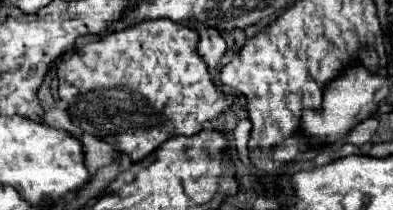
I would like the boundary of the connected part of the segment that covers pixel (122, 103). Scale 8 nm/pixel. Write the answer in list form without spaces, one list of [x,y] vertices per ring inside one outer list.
[[[165,18],[127,26],[115,34],[107,34],[99,42],[85,42],[57,68],[59,98],[67,104],[69,114],[83,132],[113,144],[133,162],[139,162],[173,136],[193,136],[201,132],[203,122],[215,120],[229,106],[213,86],[207,64],[197,54],[197,42],[199,34],[195,30]]]

